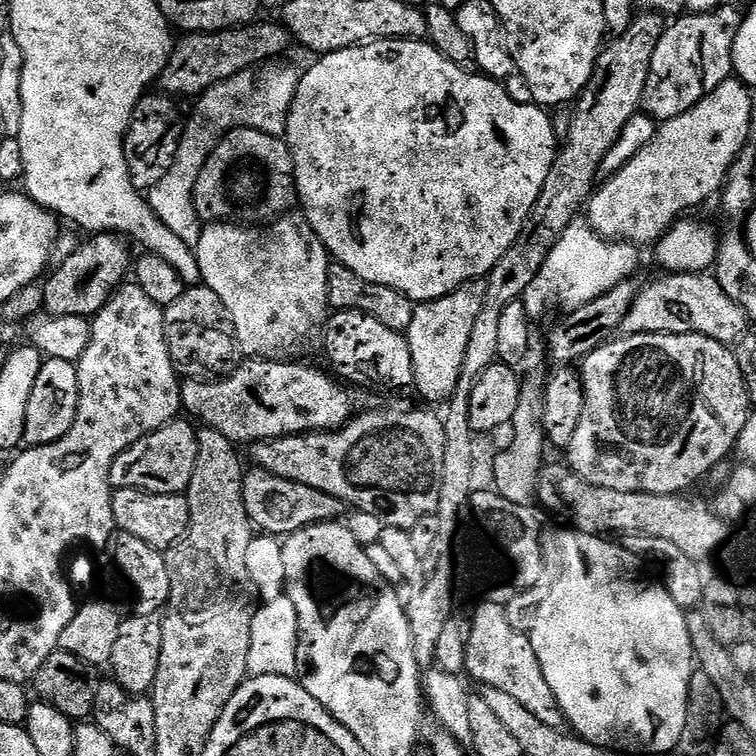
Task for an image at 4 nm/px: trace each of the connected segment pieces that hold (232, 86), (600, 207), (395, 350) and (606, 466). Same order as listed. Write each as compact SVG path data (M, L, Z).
M276 62L269 72L259 76L259 71L239 72L214 86L207 88L195 101L196 113L187 117L184 133L178 146L178 154L174 154L174 166L166 173L166 178L158 182L146 199L158 217L182 242L195 245L200 237L202 221L196 213L194 202L194 186L198 182L198 174L202 174L202 166L206 166L206 158L218 146L218 142L235 128L253 128L262 130L262 134L283 137L288 131L288 111L292 105L294 94L300 85L301 69L291 68L288 64Z
M733 79L727 84L718 86L713 92L707 92L686 114L678 114L678 118L665 120L657 127L655 138L622 170L607 177L593 191L592 199L586 205L586 219L600 236L608 240L622 240L637 246L655 245L656 241L685 215L687 208L696 208L703 200L708 200L723 189L724 179L736 156L745 146L745 141L728 140L728 124L732 128L740 128L740 136L746 138L750 134L750 102L754 99L749 85L741 80Z
M336 310L325 319L322 329L322 352L328 355L332 363L331 371L341 381L349 385L365 384L368 388L409 388L414 385L414 358L410 358L410 346L407 335L403 332L390 330L365 312L358 310Z
M639 332L633 336L621 335L613 338L593 350L582 361L582 375L586 390L586 407L582 409L582 418L578 422L578 430L566 450L567 467L579 476L585 485L593 488L609 488L610 490L626 490L627 492L645 492L646 494L684 494L691 484L696 484L711 468L716 468L740 443L740 435L750 415L750 401L746 382L742 378L742 370L738 366L735 351L729 345L718 342L714 338L704 336L700 332L690 334L670 334L669 332Z

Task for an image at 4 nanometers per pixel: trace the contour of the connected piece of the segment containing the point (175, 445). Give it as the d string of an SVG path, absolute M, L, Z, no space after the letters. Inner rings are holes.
M184 418L170 421L166 426L146 434L134 446L130 446L112 464L110 482L113 489L137 488L143 492L154 494L187 493L190 478L194 478L194 470L198 462L198 428L195 423Z

